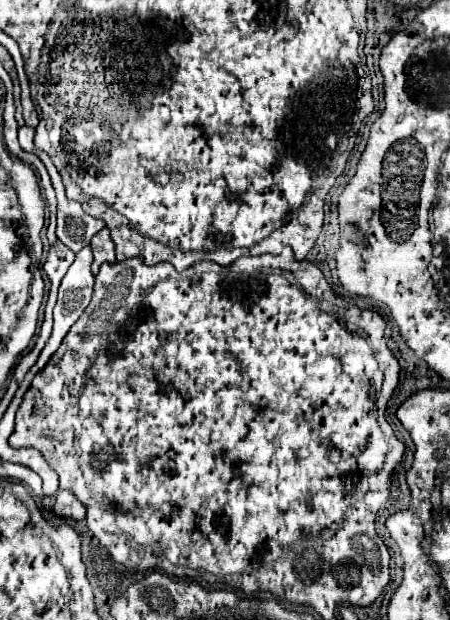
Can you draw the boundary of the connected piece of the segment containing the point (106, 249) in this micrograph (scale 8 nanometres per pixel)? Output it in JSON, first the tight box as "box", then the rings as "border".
{"box":[92,229,116,275],"border":[[[102,229],[98,235],[94,235],[92,243],[92,253],[94,253],[94,263],[92,263],[92,273],[96,275],[98,273],[98,267],[102,263],[116,263],[116,251],[114,251],[114,241],[110,237],[110,231],[108,229]]]}

